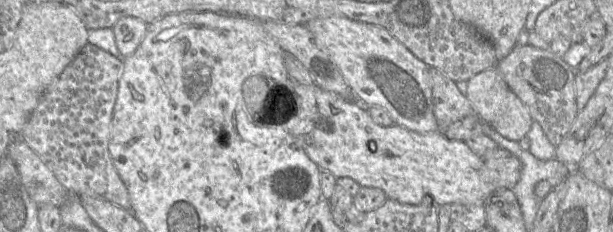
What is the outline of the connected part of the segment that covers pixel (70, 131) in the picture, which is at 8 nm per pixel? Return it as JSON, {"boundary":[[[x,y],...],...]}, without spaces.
{"boundary":[[[87,43],[41,97],[20,138],[40,157],[70,195],[102,197],[130,210],[127,187],[109,154],[111,121],[123,62]]]}

